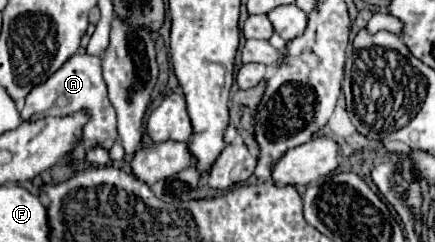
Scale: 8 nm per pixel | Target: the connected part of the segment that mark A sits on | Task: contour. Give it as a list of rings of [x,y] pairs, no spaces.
[[[74,54],[70,56],[42,86],[34,86],[30,94],[24,100],[24,108],[20,112],[24,122],[34,122],[46,116],[70,116],[74,112],[86,112],[88,122],[82,128],[80,140],[74,150],[66,156],[66,164],[76,164],[86,160],[86,152],[90,148],[102,146],[104,150],[110,150],[118,132],[116,132],[116,112],[108,100],[106,82],[102,78],[102,66],[100,66],[100,56],[90,56],[90,54]]]

